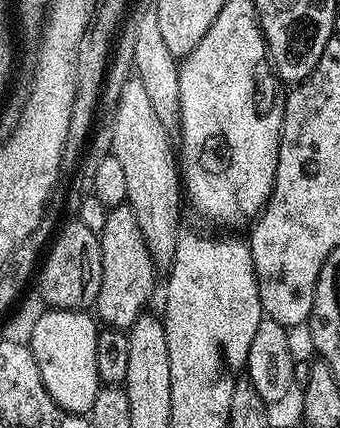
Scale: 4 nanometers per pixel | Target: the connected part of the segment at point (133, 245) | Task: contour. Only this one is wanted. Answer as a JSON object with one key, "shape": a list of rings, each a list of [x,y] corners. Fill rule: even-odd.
{"shape":[[[128,204],[113,206],[102,221],[100,228],[100,255],[102,256],[102,274],[96,300],[97,316],[103,326],[111,329],[129,330],[136,319],[143,316],[146,304],[154,293],[154,271],[156,264],[136,223],[136,215]]]}

